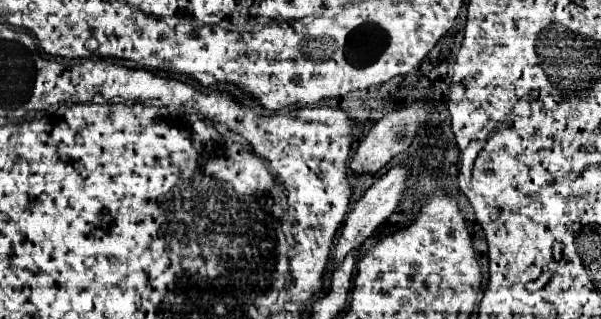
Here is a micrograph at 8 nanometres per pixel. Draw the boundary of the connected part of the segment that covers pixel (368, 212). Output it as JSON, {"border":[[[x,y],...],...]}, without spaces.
{"border":[[[393,167],[389,169],[383,177],[379,177],[367,191],[365,195],[353,205],[353,209],[347,213],[347,219],[343,223],[343,229],[341,229],[341,239],[337,241],[337,247],[335,247],[335,253],[333,253],[333,261],[335,261],[335,269],[339,267],[339,263],[355,249],[359,249],[363,245],[363,241],[377,229],[379,223],[383,223],[393,211],[395,207],[399,205],[401,201],[401,193],[407,185],[407,175],[409,175],[409,169],[407,167]]]}

